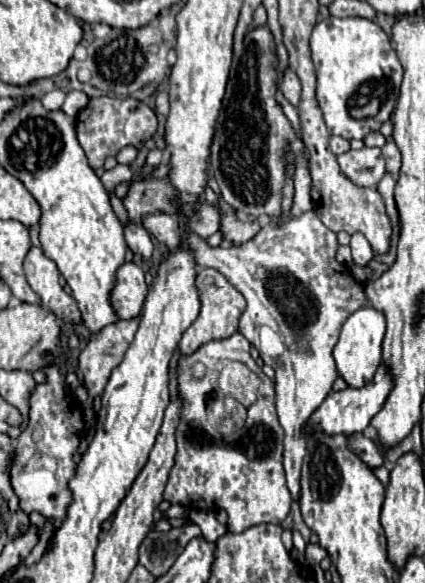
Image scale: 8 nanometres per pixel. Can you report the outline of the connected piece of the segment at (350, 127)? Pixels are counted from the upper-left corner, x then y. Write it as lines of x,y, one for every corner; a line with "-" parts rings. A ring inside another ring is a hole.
328,16
314,26
310,48
318,78
316,98
324,112
324,122
328,130
348,140
362,140
370,130
378,130
390,118
402,82
402,66
386,32
368,18
-
358,96
378,98
380,110
374,116
356,118

